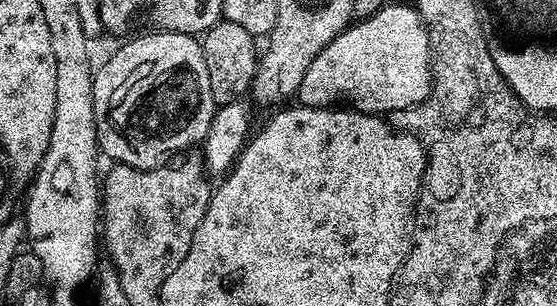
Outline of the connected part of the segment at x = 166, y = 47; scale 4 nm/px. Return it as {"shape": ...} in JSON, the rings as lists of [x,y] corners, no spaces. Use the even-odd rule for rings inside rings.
{"shape":[[[159,29],[149,30],[149,35],[140,35],[129,43],[124,43],[104,64],[95,68],[92,76],[92,88],[94,89],[94,117],[96,118],[96,141],[105,156],[112,158],[113,164],[125,163],[131,167],[137,167],[148,171],[151,167],[159,167],[169,157],[192,149],[195,145],[203,144],[206,133],[210,129],[210,121],[216,116],[216,102],[210,97],[210,73],[206,73],[206,57],[201,40],[195,35],[186,33],[174,33],[173,31],[162,31]]]}

